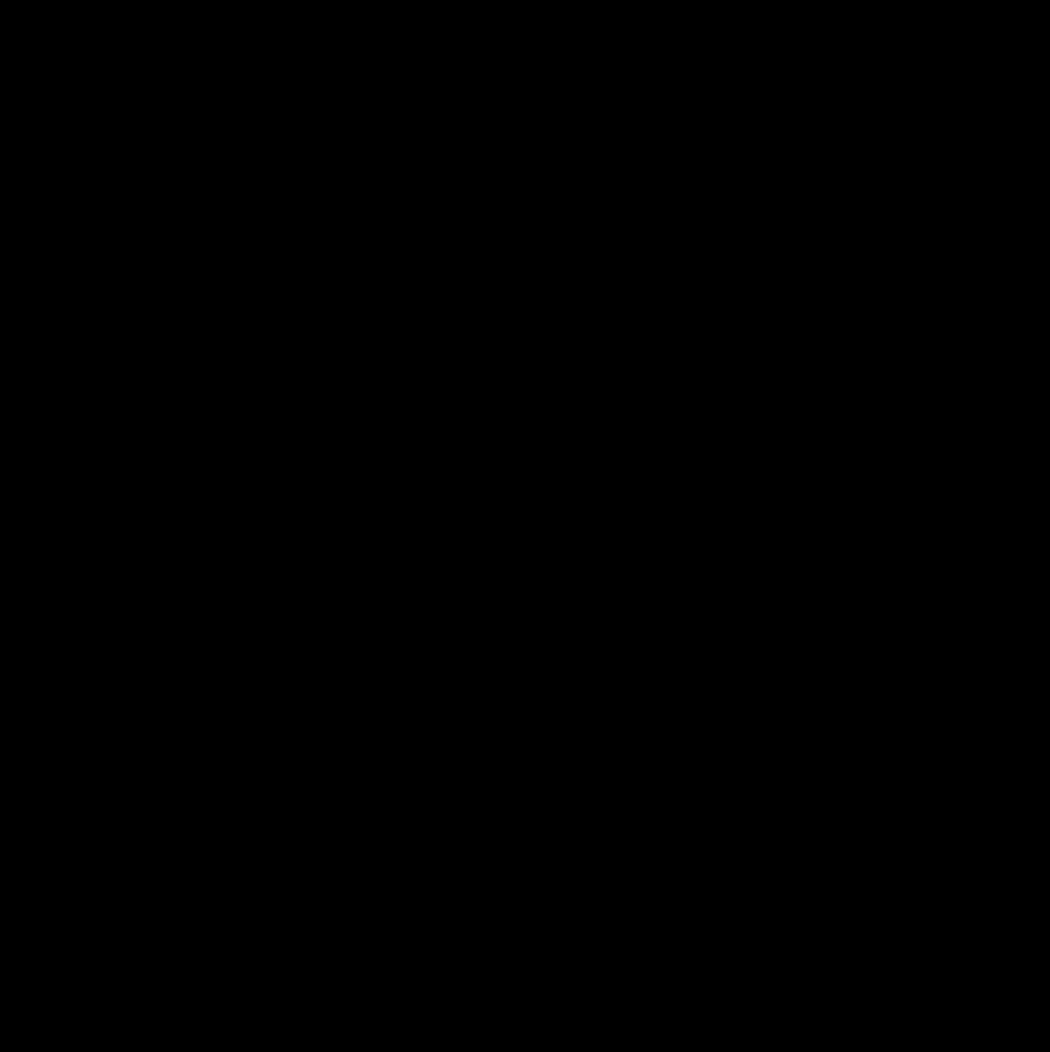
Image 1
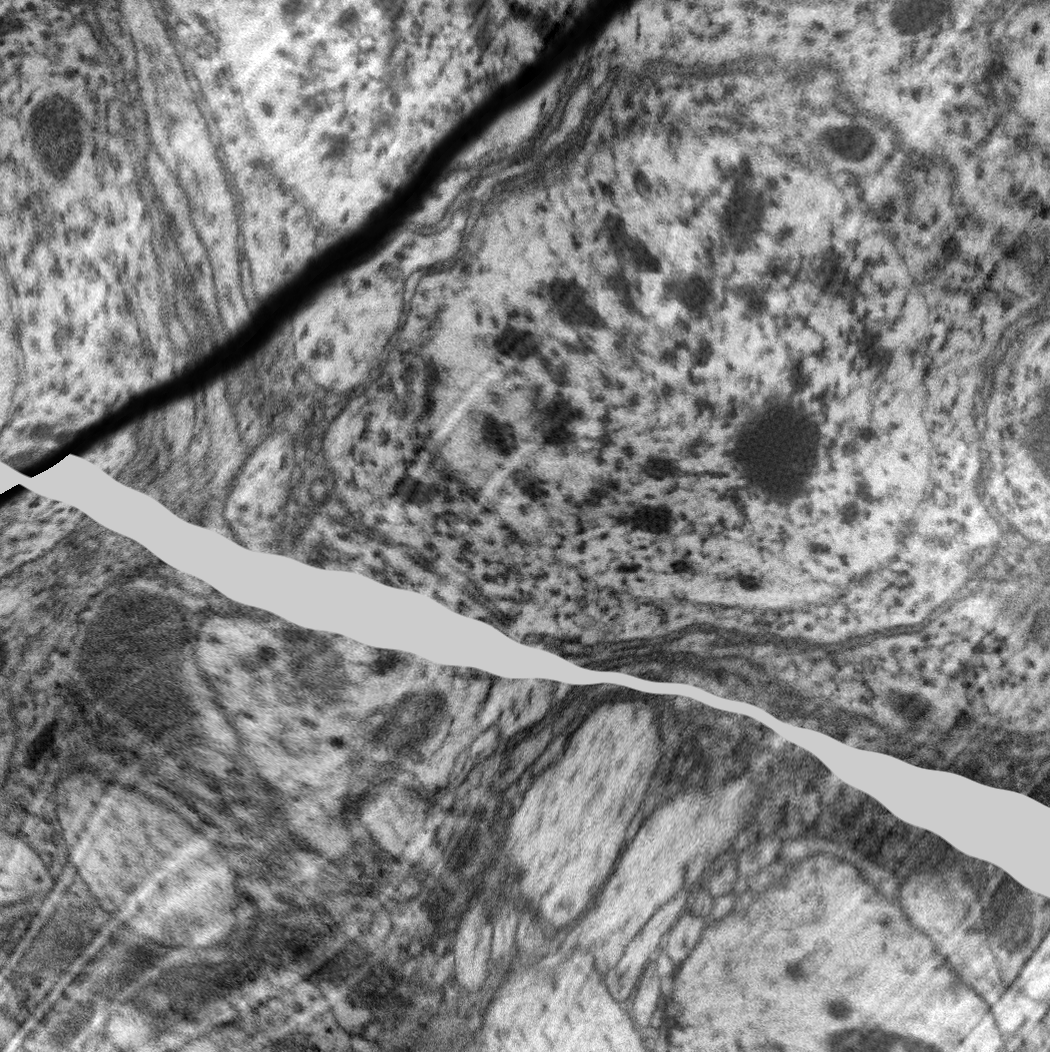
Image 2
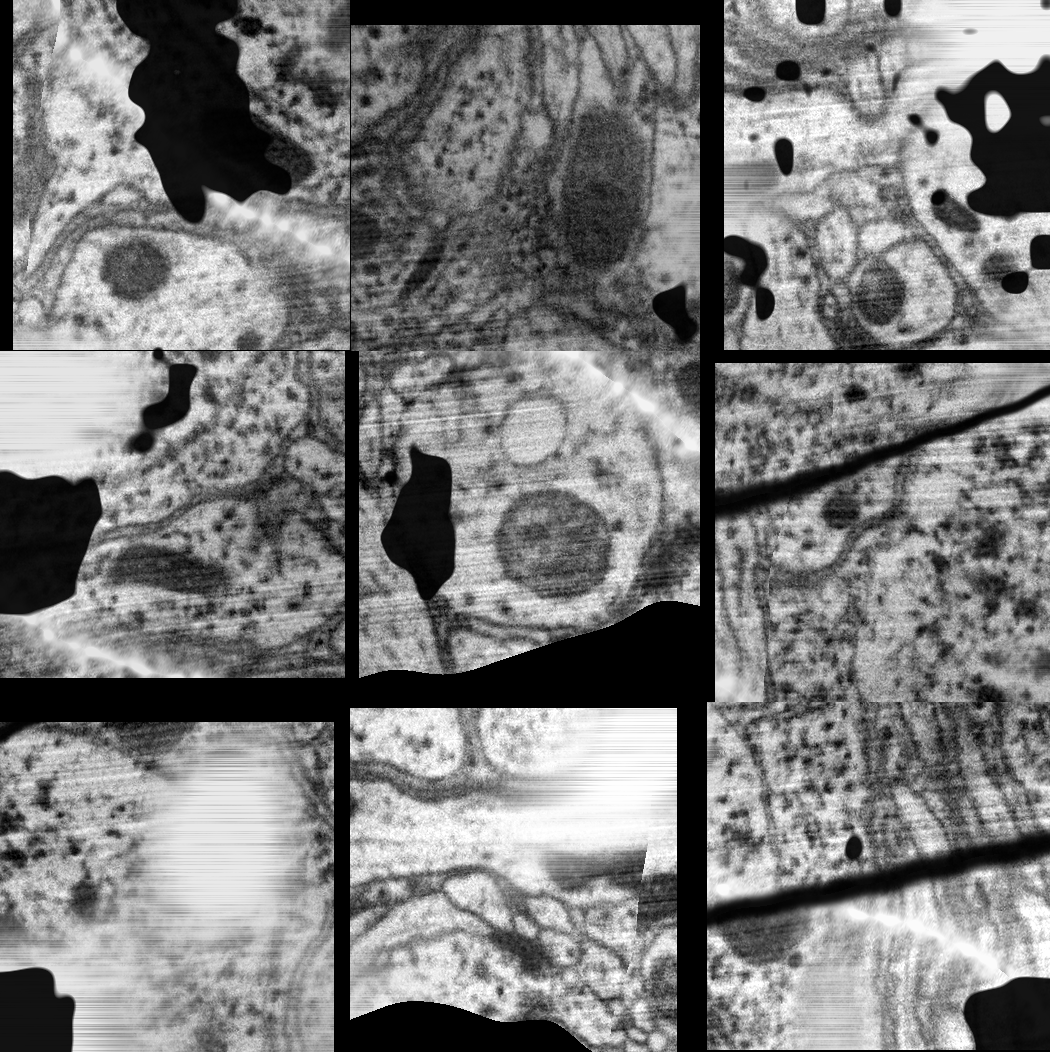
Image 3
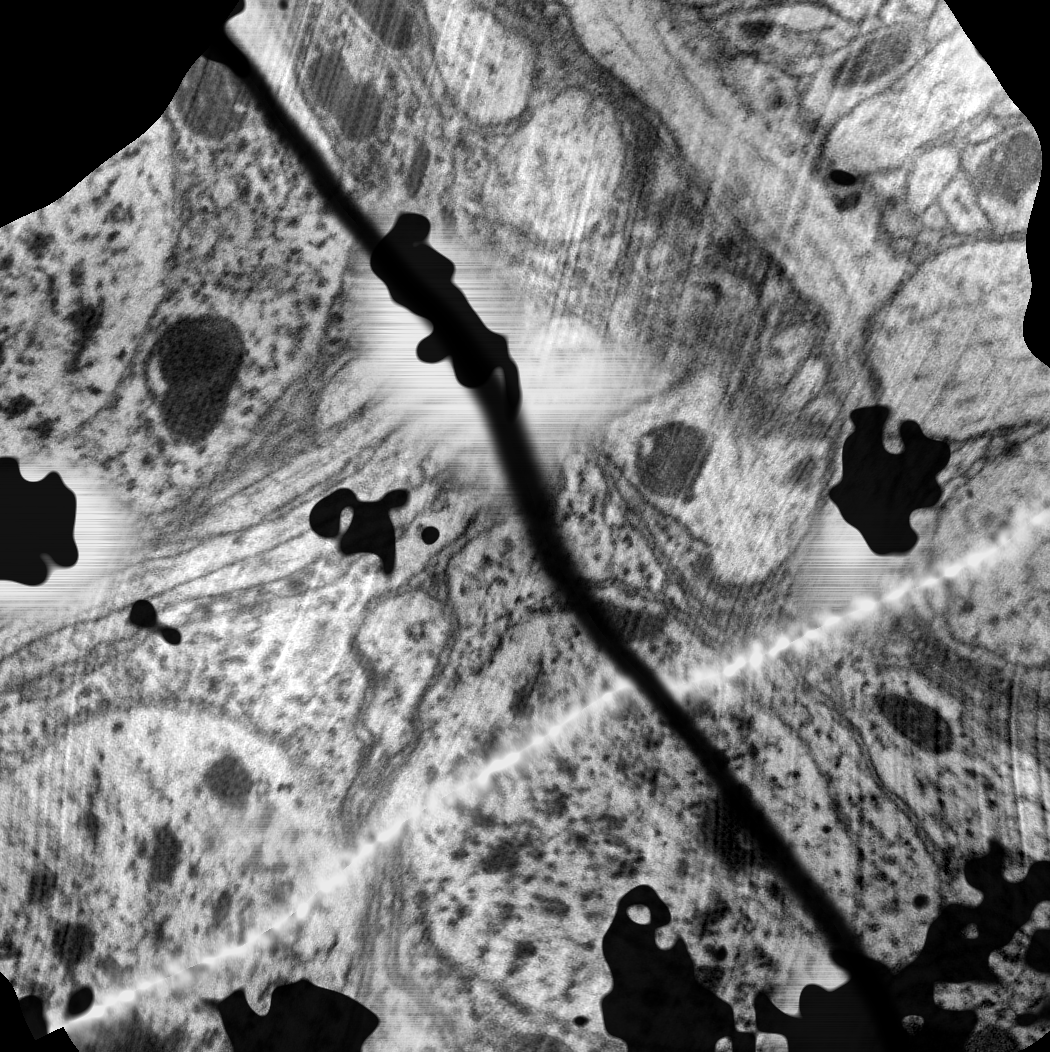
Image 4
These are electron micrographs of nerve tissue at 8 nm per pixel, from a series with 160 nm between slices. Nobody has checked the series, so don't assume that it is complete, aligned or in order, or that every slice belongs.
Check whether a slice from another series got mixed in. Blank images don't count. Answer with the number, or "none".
none

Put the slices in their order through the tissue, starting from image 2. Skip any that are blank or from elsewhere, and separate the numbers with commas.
2, 4, 3

